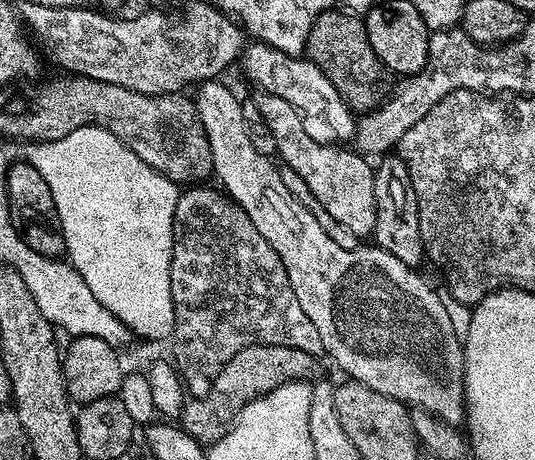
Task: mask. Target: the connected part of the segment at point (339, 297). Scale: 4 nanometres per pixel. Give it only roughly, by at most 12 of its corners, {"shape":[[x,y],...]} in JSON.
{"shape":[[224,80],[196,86],[220,188],[283,259],[316,340],[379,395],[457,423],[446,298],[339,247],[257,150]]}

